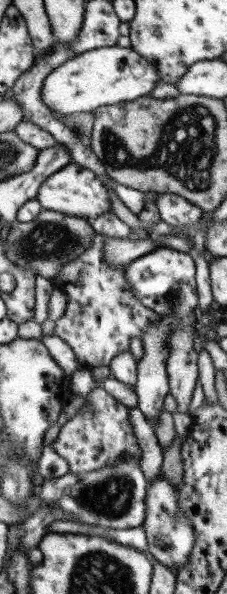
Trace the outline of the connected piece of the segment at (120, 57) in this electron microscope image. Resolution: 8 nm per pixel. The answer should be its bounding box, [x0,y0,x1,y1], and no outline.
[40,46,159,115]

